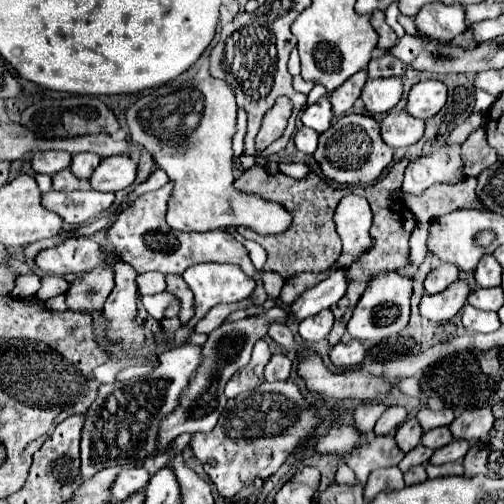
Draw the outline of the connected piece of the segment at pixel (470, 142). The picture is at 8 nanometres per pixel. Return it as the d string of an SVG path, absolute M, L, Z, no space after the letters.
M484 127L470 133L470 137L462 145L462 157L464 157L464 177L478 177L484 169L496 163L496 151L486 141Z

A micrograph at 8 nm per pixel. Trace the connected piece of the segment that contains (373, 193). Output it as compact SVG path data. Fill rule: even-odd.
M402 157L400 161L396 161L392 165L392 169L384 175L384 179L378 179L376 183L366 185L366 187L358 187L358 195L362 195L362 197L366 197L370 201L370 207L372 207L372 213L374 213L374 223L372 223L372 229L370 229L372 245L370 245L368 251L364 251L358 257L358 261L354 261L348 267L344 267L346 273L348 273L346 275L346 279L348 279L348 291L346 291L346 295L336 305L330 307L330 311L336 317L334 327L332 327L330 335L328 335L330 345L336 345L344 337L346 323L352 317L352 311L354 311L360 295L364 293L370 277L376 275L376 273L380 273L380 271L398 271L398 269L402 269L402 267L406 267L410 263L408 261L408 257L410 257L408 241L410 241L412 231L416 229L416 217L412 215L412 211L402 201L398 201L398 199L392 197L400 189L400 185L402 185L402 175L404 175L404 169L406 169L408 163L410 161L406 157Z

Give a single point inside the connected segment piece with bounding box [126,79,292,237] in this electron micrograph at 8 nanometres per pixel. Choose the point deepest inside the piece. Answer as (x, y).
(187, 126)

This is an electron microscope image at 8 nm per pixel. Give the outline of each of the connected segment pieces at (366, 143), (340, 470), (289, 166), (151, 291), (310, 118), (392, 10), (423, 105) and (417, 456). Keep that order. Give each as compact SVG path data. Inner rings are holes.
M346 115L338 119L324 135L320 135L314 159L320 163L326 177L338 183L372 183L390 165L394 149L388 147L380 137L380 123L370 115Z
M338 463L338 467L336 467L336 481L352 485L352 483L356 483L356 477L354 477L354 473L344 463Z
M278 163L278 169L280 169L280 173L290 175L294 179L300 179L300 177L308 175L308 167L304 163Z
M146 273L144 277L136 277L140 295L156 295L166 291L166 281L160 273Z
M322 97L320 101L316 101L314 105L308 105L302 113L302 123L310 129L314 129L316 133L324 133L330 125L332 125L332 105L328 101L328 97Z
M396 2L392 3L388 9L386 9L385 15L388 23L390 23L390 27L394 27L394 31L398 33L398 37L402 37L402 35L404 35L404 29L402 29L402 25L398 22L398 17L400 16L398 4Z
M426 79L410 89L406 111L412 117L428 119L434 117L444 105L446 105L446 85L434 79Z
M418 445L418 447L414 447L412 451L408 451L406 455L404 455L404 459L400 461L400 469L402 471L408 471L410 467L414 467L414 465L422 465L422 463L428 463L428 459L432 457L432 449L428 449L428 447L424 447L424 445Z

